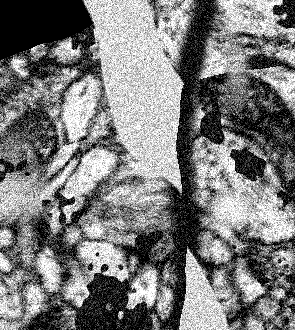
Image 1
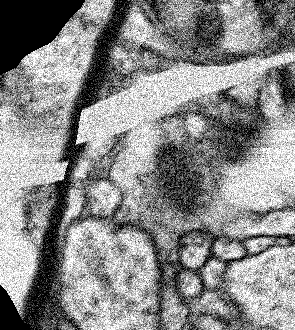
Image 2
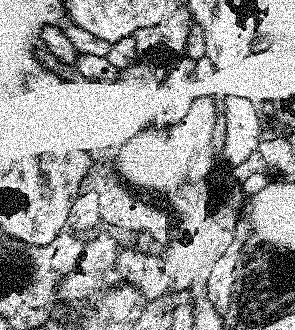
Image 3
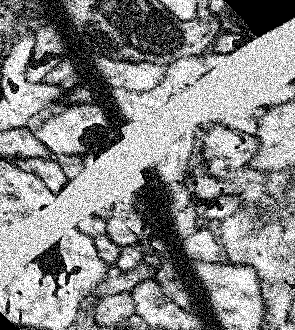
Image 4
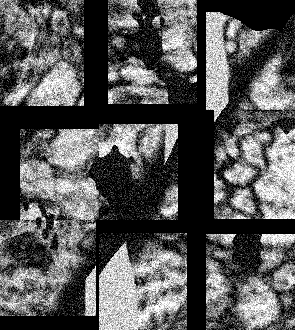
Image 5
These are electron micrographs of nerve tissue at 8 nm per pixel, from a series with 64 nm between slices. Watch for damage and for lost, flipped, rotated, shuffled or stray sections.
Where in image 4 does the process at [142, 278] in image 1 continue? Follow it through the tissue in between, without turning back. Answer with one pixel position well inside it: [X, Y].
[17, 144]

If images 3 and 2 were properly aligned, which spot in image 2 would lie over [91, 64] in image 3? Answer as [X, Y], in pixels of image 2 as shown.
[194, 256]

